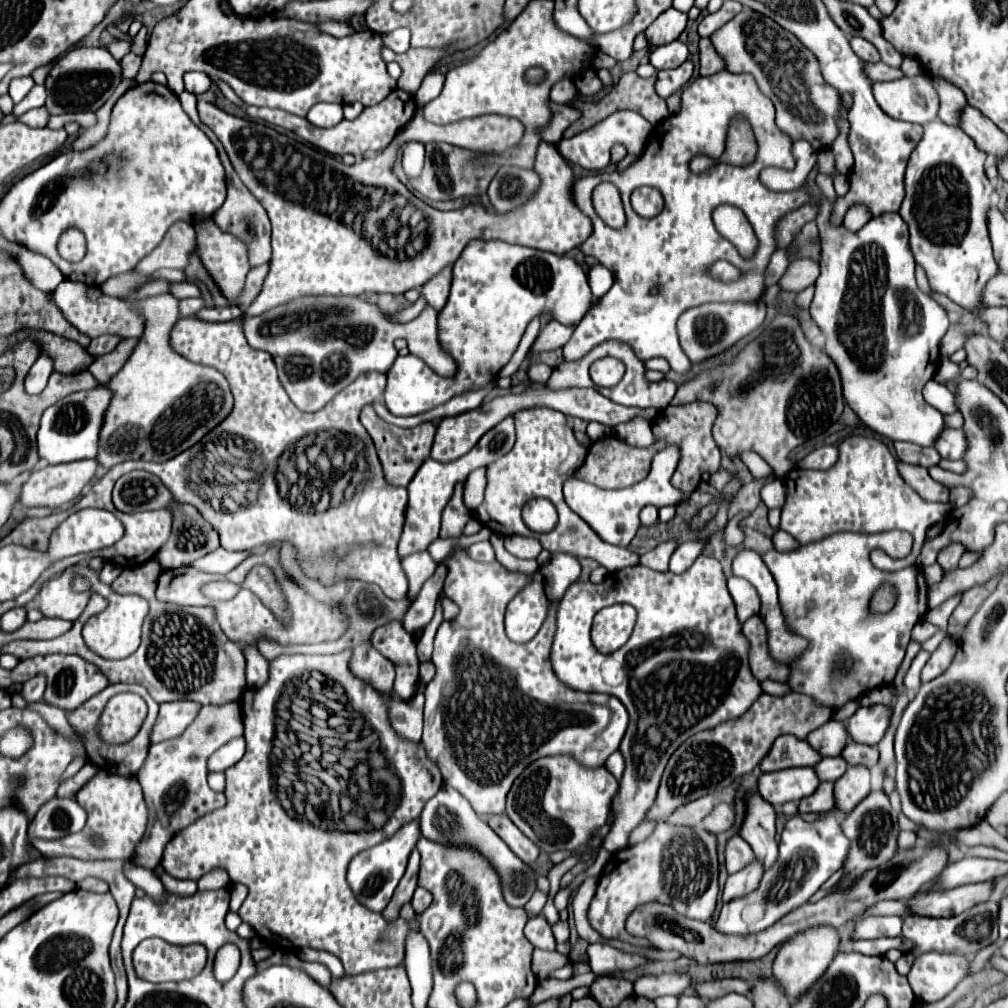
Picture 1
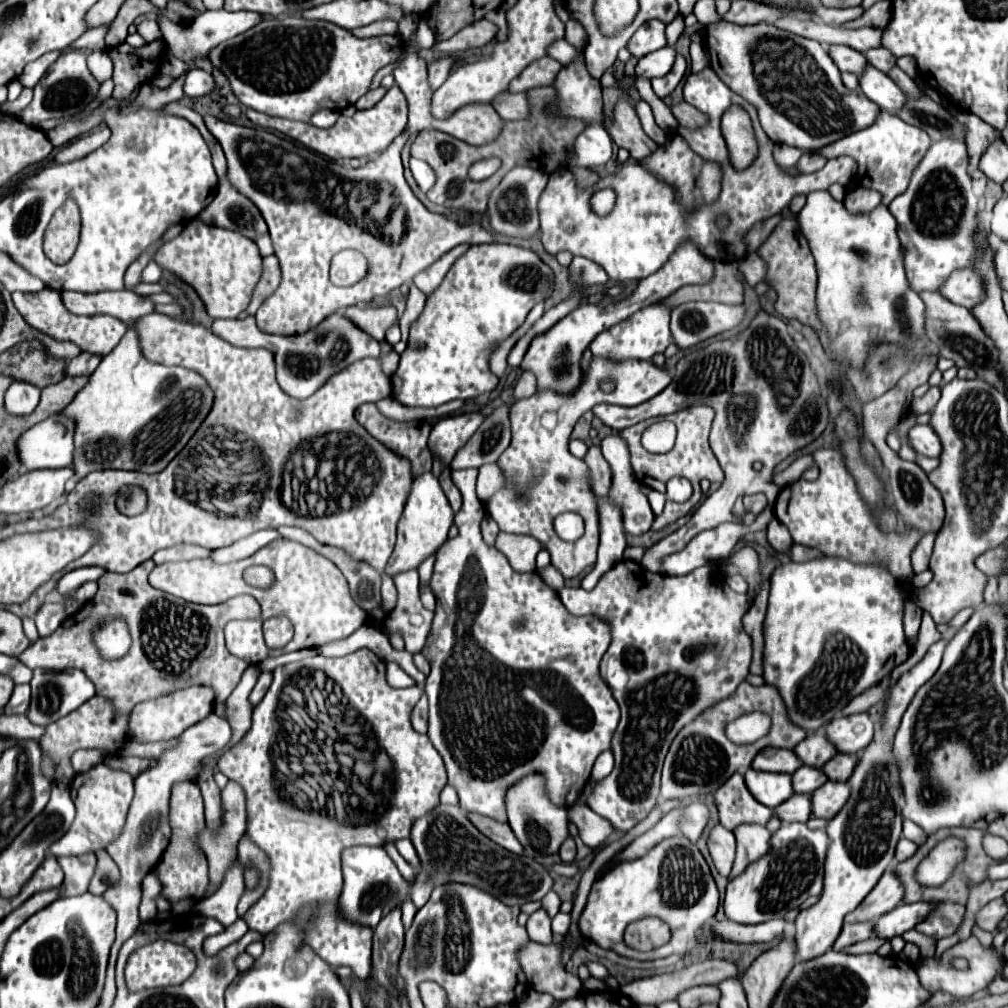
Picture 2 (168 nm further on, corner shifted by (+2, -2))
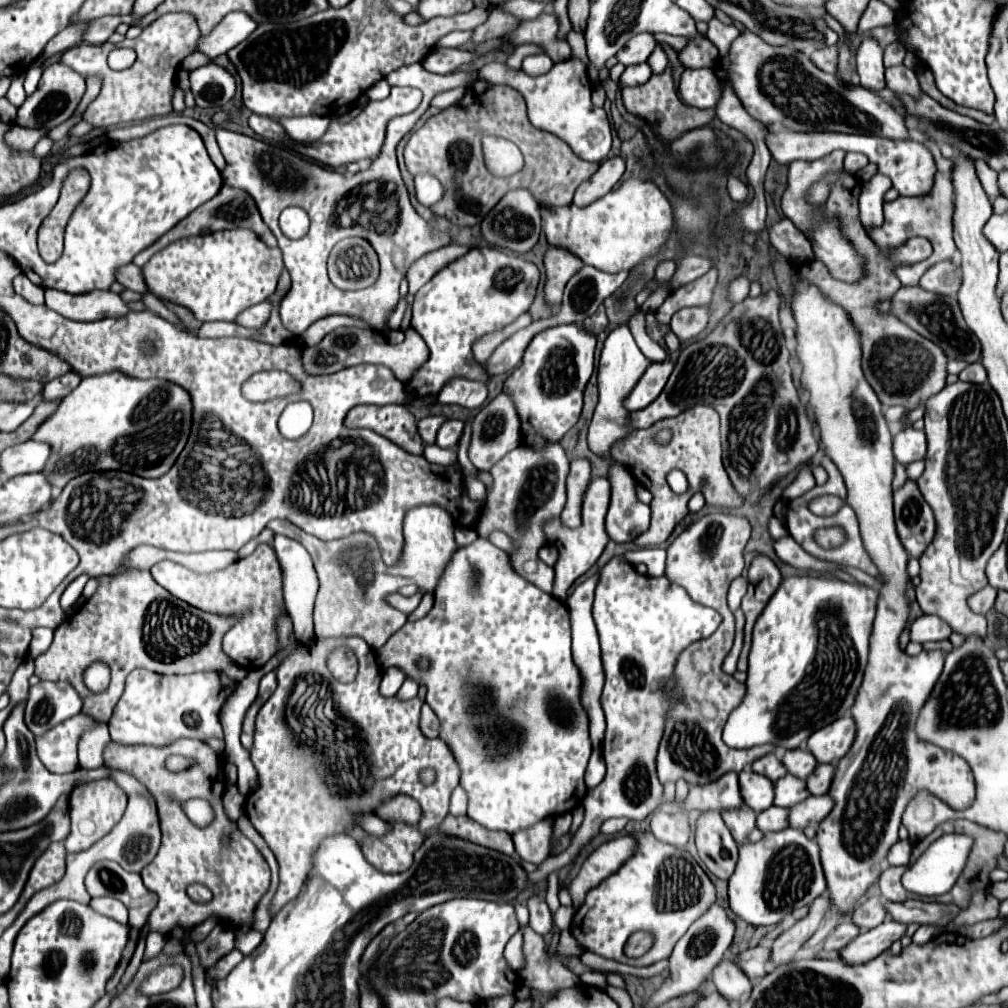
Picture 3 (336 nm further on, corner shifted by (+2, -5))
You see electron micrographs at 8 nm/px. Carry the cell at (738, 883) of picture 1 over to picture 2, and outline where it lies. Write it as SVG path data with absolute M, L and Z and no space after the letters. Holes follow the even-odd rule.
M739 827L739 831L733 831L737 837L737 859L733 865L733 871L729 879L735 879L741 875L751 863L759 861L769 851L769 839L771 833L765 827Z

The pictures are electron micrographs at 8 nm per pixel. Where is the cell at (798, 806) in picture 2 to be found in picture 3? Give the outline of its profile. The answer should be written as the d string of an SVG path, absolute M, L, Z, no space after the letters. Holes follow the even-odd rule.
M771 806L771 808L767 808L767 810L757 814L757 828L761 832L783 830L783 828L787 828L787 814L789 814L789 810Z

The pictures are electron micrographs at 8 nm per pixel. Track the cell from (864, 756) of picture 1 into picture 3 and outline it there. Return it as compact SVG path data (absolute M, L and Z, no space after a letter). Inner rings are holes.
M819 764L813 770L813 774L805 780L809 794L811 796L823 796L823 794L827 794L831 778L833 778L833 772L835 772L835 768L831 764Z

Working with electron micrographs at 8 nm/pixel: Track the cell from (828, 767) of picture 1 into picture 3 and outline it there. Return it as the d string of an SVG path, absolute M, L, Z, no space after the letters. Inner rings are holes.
M791 774L779 778L775 782L775 798L773 798L773 804L779 806L779 808L793 808L795 804L803 802L809 794L807 794L807 788L805 788L805 780L799 780Z

